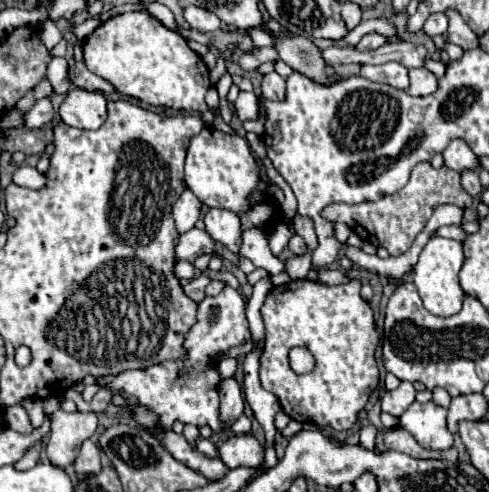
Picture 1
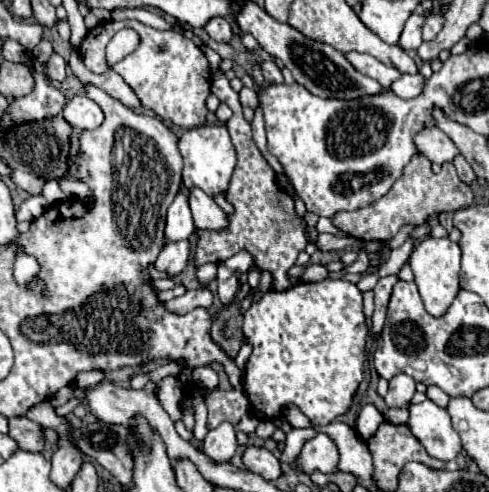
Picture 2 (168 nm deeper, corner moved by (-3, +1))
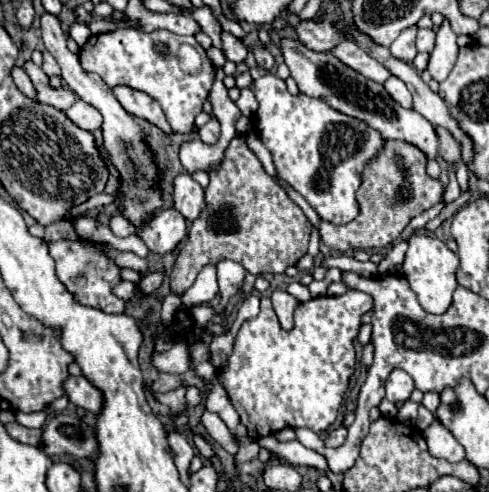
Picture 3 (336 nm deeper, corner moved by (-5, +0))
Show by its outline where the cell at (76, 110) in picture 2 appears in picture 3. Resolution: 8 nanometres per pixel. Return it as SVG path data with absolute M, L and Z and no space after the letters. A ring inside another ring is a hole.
M76 100L76 102L66 110L66 116L68 116L76 126L80 126L80 128L84 128L84 130L88 130L88 132L98 130L98 128L102 126L102 116L100 116L100 112L98 112L94 106L86 104L84 100Z

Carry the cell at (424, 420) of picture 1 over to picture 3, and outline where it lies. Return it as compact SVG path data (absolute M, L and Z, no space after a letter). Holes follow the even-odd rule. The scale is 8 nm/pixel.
M434 418L434 422L422 430L422 436L434 458L444 458L448 462L460 462L466 458L464 448L438 418Z

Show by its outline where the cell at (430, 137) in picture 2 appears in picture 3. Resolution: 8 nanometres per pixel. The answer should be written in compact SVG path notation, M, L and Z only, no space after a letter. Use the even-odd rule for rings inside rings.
M282 38L280 50L282 50L284 62L290 68L290 74L296 80L302 94L320 98L328 106L336 108L338 112L356 116L358 120L372 124L372 128L376 128L386 140L408 142L408 144L420 148L426 154L426 158L438 156L440 142L438 142L436 128L424 116L420 116L416 110L406 110L400 104L396 104L396 100L392 100L392 96L386 92L386 88L382 84L348 68L344 62L340 62L330 52L314 52L314 50L306 48L300 40ZM350 84L352 84L352 88L350 88Z

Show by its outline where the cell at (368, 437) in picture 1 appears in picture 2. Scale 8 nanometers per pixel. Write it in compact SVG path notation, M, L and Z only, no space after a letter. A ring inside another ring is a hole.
M364 405L358 415L358 421L356 421L356 431L362 439L368 439L376 433L376 429L382 421L384 421L384 417L374 405Z

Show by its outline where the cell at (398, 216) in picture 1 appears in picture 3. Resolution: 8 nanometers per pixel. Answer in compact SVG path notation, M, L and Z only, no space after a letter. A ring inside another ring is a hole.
M388 140L384 150L364 170L364 180L358 192L360 214L348 224L320 224L322 242L328 248L350 254L354 250L384 248L394 242L408 226L410 218L438 204L444 196L444 184L426 174L426 156L412 144L400 140Z

